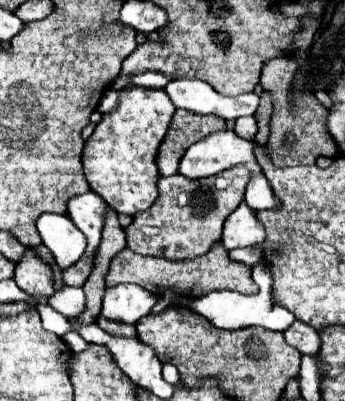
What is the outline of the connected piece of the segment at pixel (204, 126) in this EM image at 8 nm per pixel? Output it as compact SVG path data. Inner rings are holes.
M177 110L157 154L157 166L161 176L177 174L179 162L191 144L225 128L225 120L219 116L201 116L189 110Z

